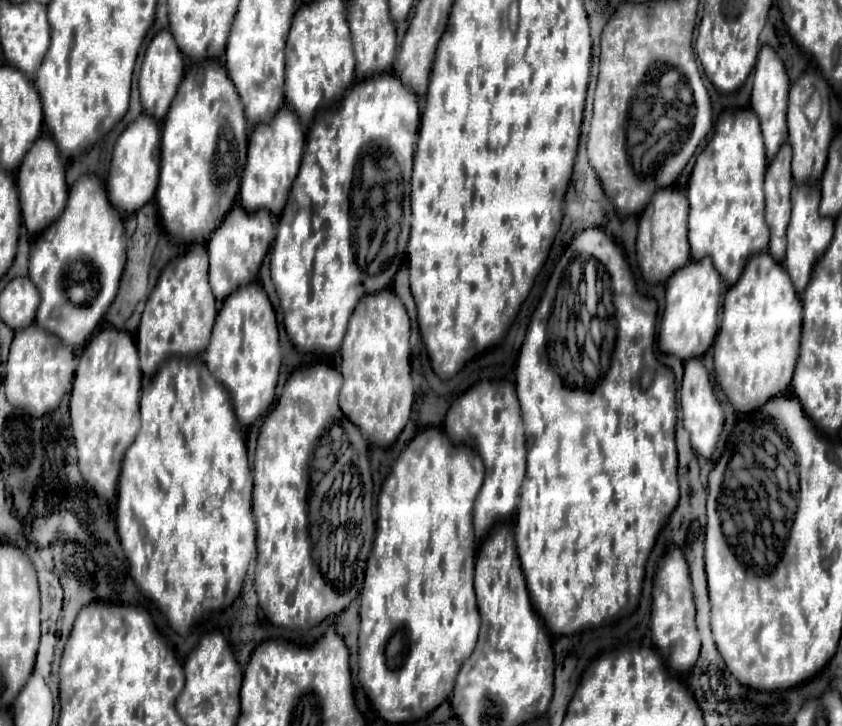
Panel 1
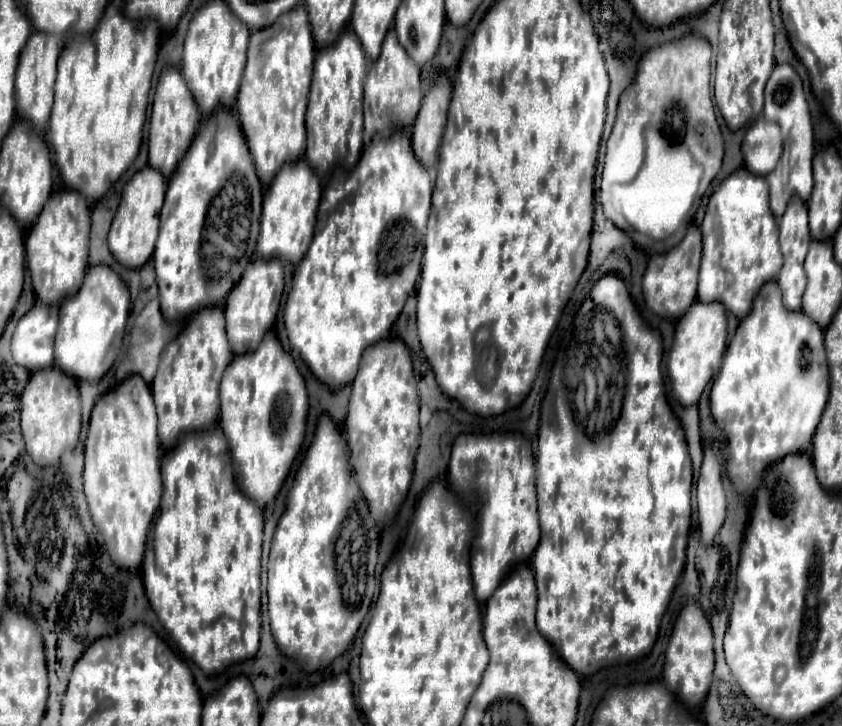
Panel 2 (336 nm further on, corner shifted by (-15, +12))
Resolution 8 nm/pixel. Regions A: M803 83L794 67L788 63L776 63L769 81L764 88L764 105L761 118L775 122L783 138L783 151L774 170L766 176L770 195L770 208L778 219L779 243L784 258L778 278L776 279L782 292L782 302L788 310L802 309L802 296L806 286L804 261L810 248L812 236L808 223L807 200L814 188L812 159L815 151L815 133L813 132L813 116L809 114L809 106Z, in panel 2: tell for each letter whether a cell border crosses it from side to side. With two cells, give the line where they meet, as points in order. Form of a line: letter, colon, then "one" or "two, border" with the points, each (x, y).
A: two, border (805, 203), (800, 198), (794, 197), (785, 206), (783, 213), (777, 218)

